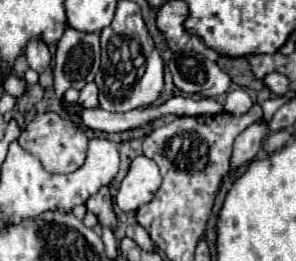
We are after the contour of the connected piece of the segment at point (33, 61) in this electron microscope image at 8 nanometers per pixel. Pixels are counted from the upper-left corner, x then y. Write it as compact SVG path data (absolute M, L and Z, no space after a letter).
M40 40L28 42L24 56L26 56L26 60L28 60L28 66L30 66L32 70L36 70L38 74L40 74L44 68L48 68L48 66L50 66L50 60L52 60L52 56L50 56L50 52L48 52L48 46L46 46L44 42L40 42Z

